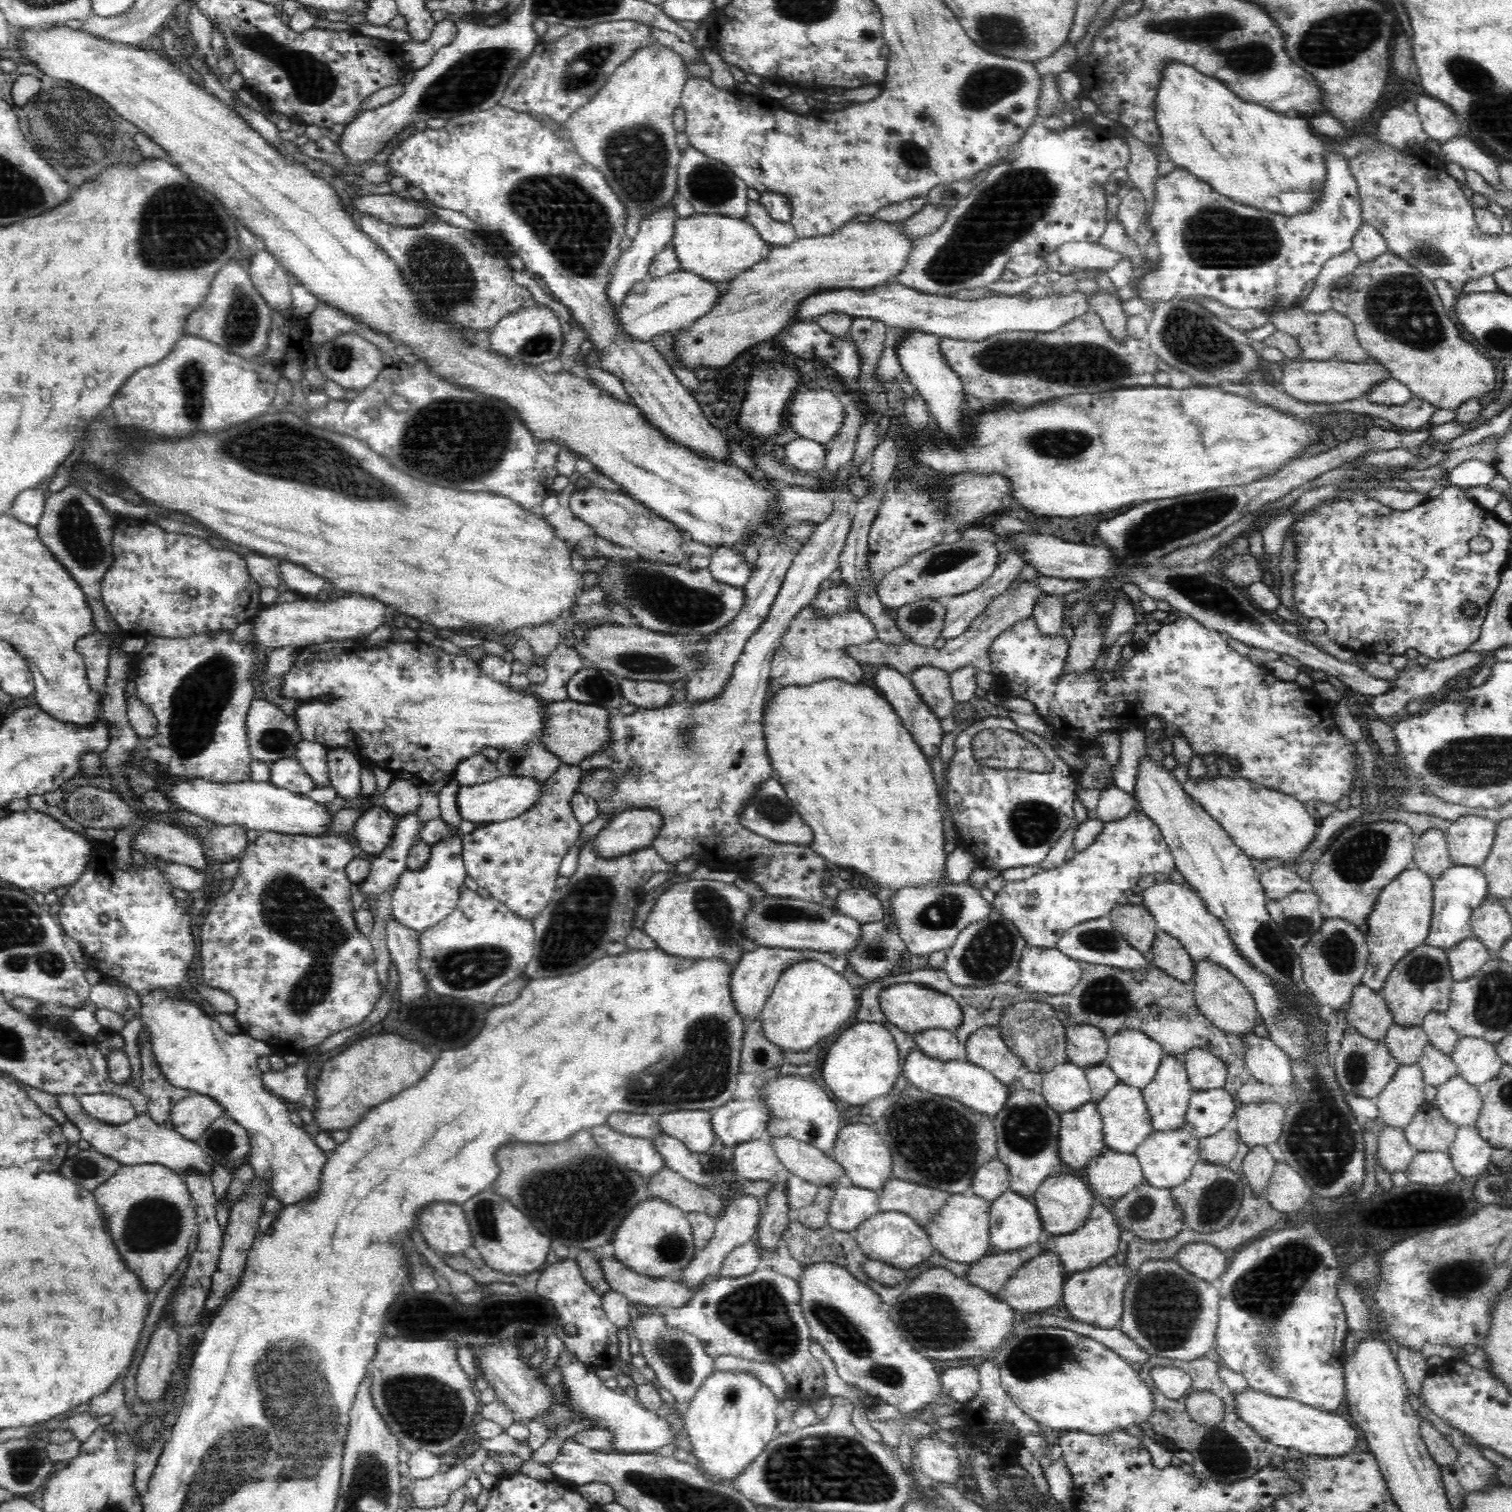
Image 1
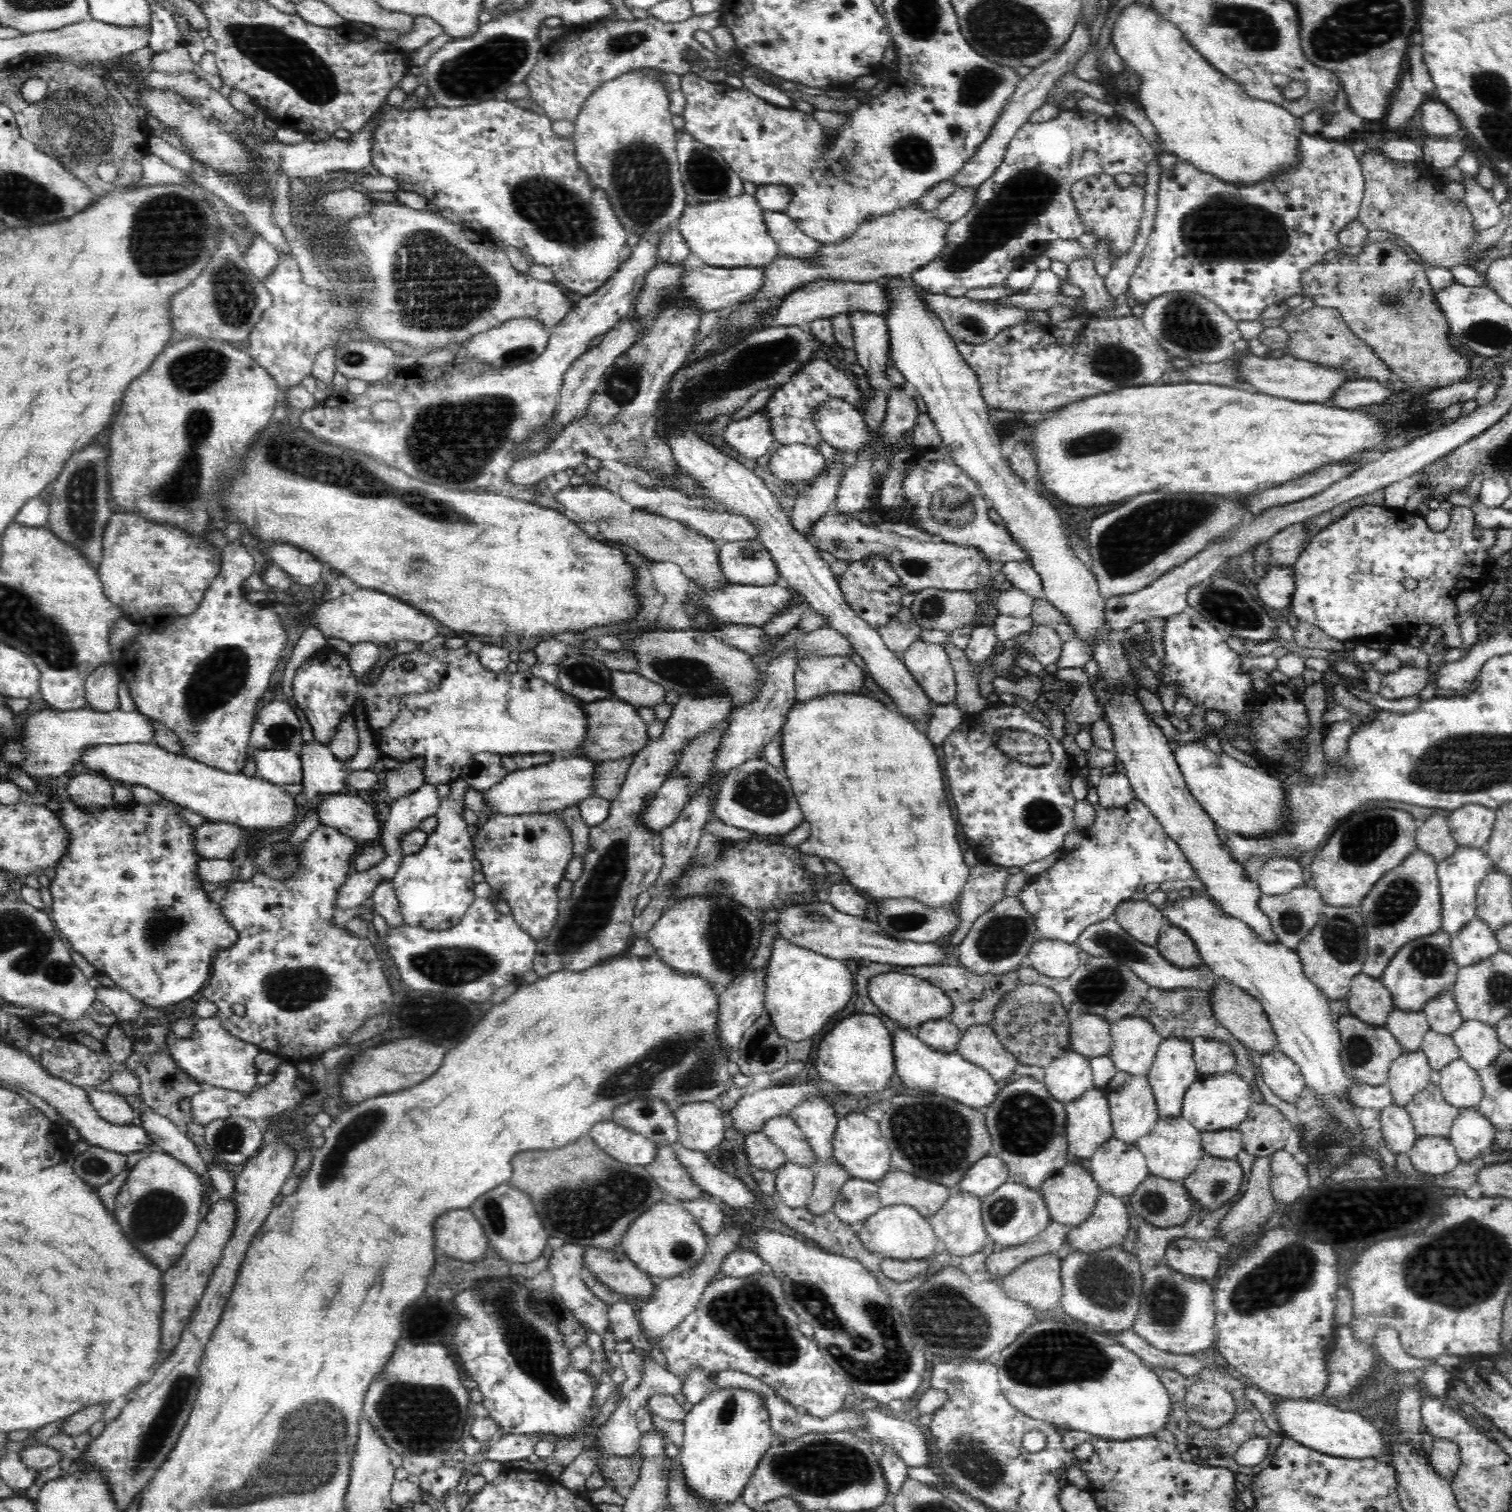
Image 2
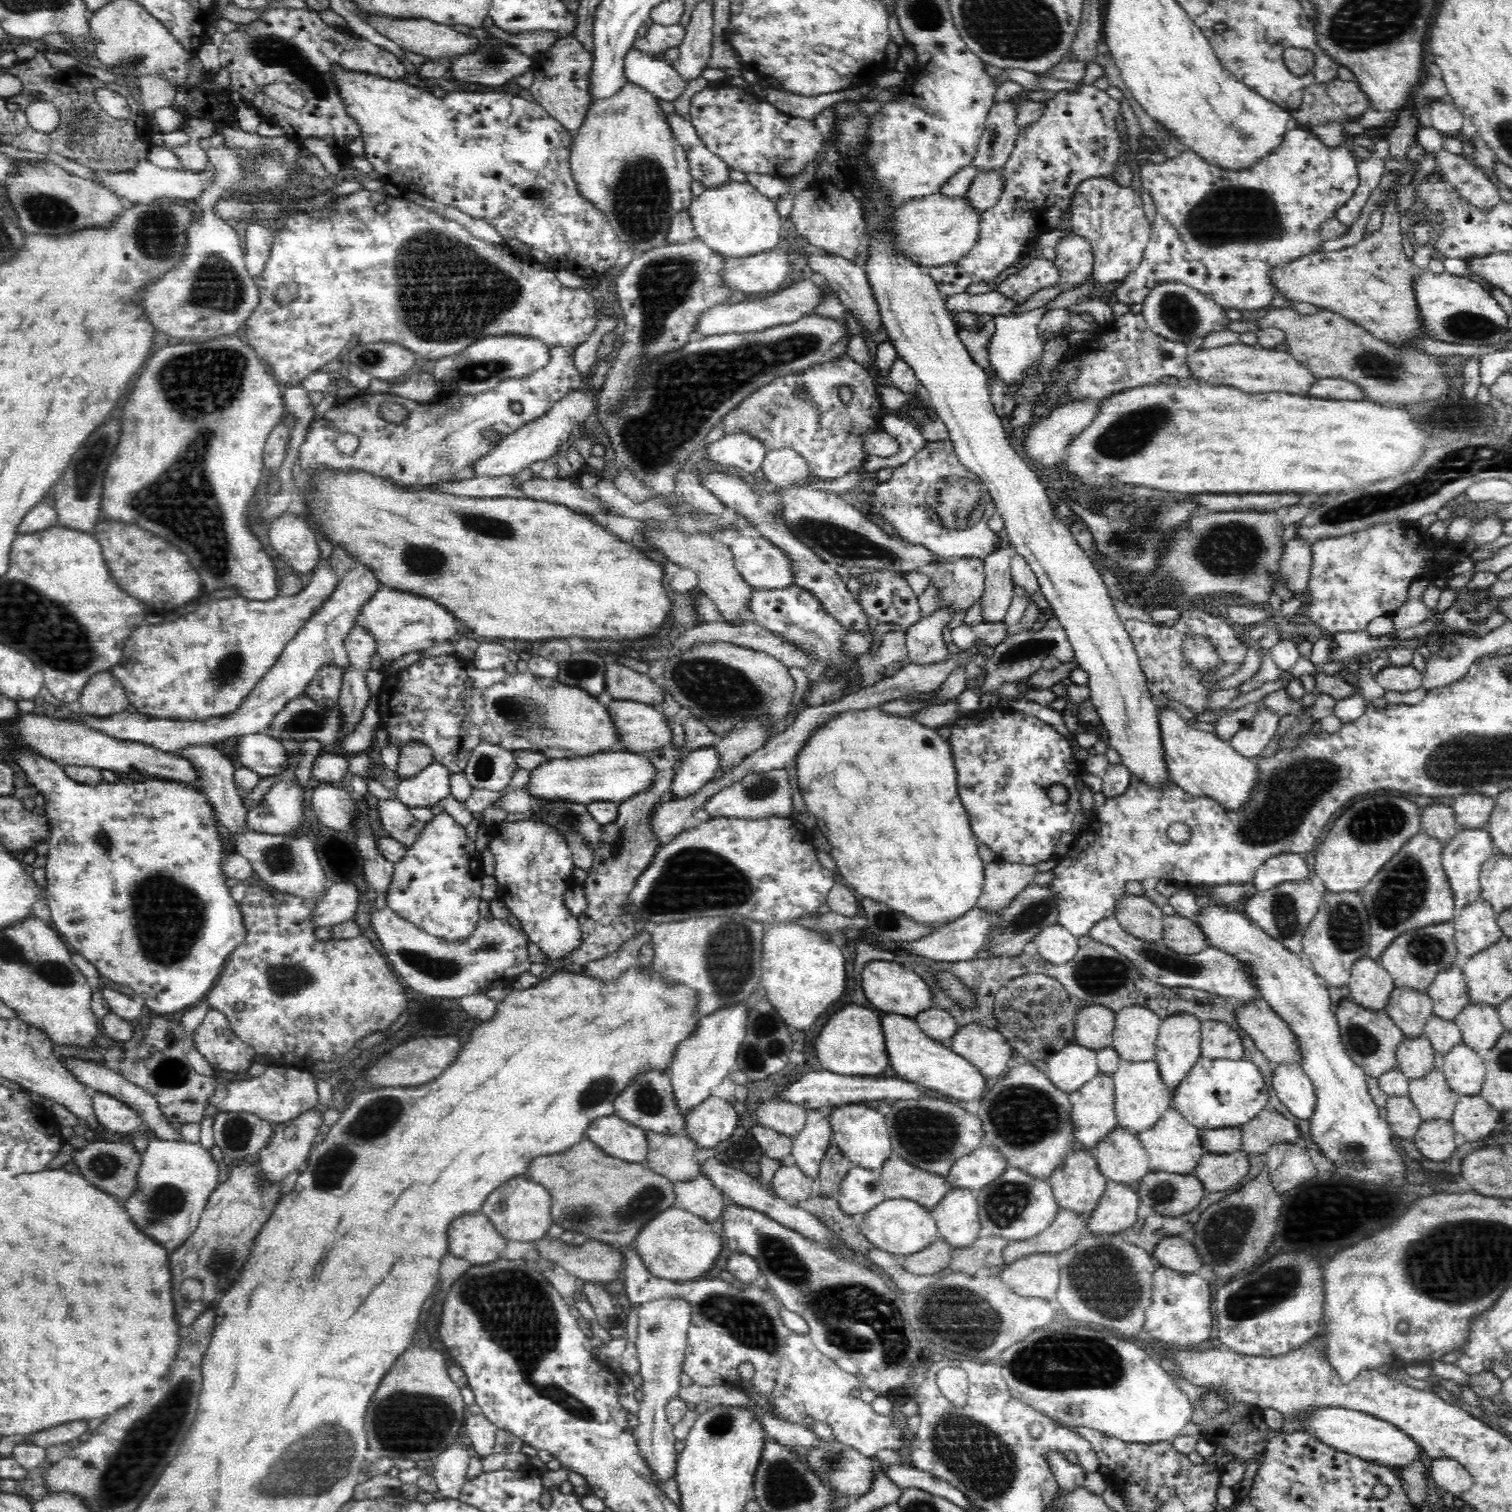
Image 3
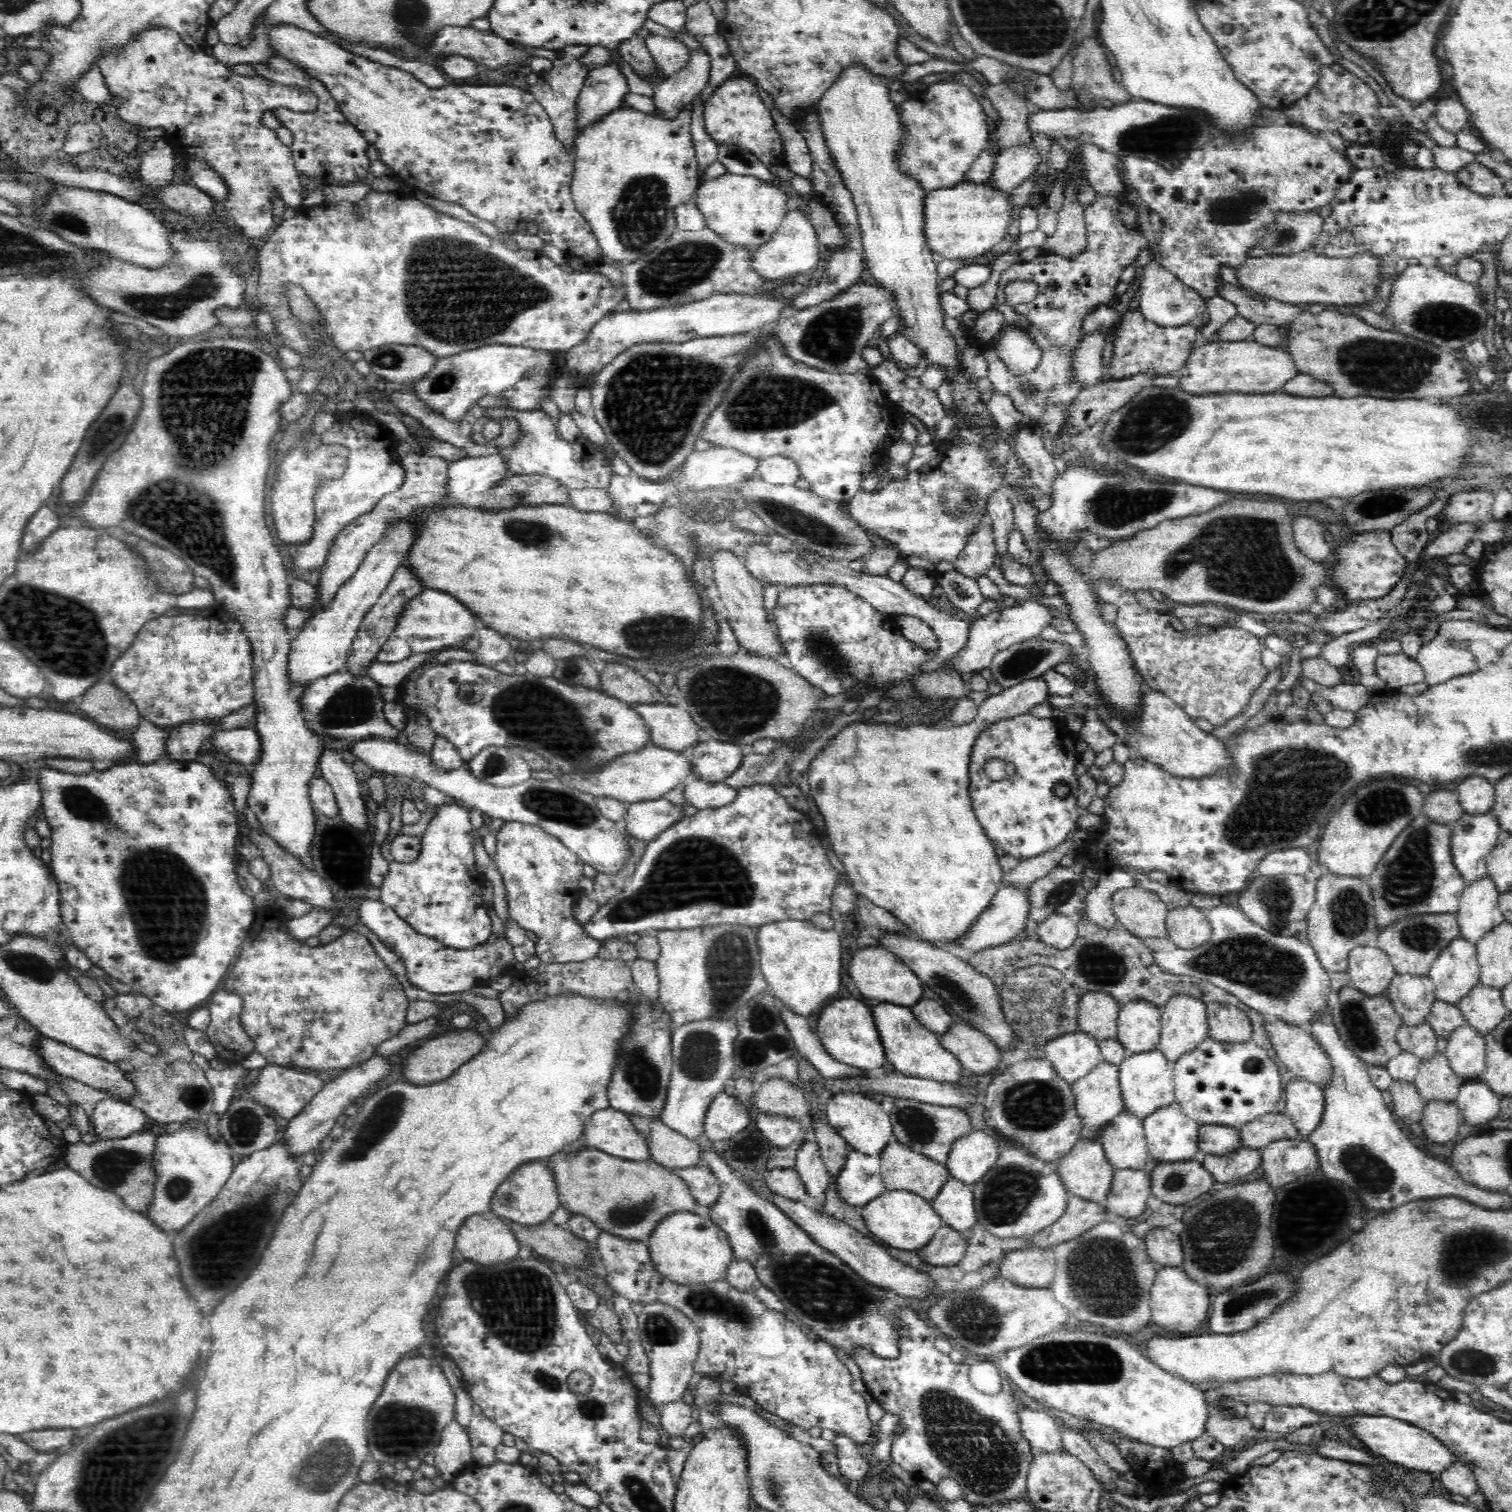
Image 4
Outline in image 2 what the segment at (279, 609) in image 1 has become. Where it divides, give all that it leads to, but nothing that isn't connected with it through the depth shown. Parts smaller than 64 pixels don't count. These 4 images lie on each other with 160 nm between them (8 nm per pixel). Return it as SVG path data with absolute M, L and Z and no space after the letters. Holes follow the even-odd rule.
M360 588L352 594L343 594L332 602L324 602L314 620L324 637L344 640L348 643L373 642L379 646L400 641L428 642L440 635L440 623L434 618L423 614L418 608L404 604L394 596L372 589Z

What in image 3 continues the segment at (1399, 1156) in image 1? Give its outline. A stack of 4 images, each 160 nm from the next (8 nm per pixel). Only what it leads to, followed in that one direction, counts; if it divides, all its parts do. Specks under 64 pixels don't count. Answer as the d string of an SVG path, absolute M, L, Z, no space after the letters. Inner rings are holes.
M1390 1096L1385 1108L1388 1111L1386 1122L1390 1123L1396 1139L1412 1141L1423 1120L1409 1096Z

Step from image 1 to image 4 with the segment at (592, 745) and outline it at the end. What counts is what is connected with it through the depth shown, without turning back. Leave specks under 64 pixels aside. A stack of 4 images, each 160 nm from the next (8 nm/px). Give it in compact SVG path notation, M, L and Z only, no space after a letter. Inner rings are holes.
M671 703L630 705L651 732L649 744L673 751L687 752L700 743L700 729L686 708Z

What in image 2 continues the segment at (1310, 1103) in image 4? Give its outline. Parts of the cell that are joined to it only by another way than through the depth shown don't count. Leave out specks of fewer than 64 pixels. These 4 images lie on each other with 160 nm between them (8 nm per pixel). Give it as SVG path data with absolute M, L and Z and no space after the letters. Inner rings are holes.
M1280 1049L1260 1054L1258 1069L1274 1095L1287 1103L1296 1103L1307 1086L1298 1065Z

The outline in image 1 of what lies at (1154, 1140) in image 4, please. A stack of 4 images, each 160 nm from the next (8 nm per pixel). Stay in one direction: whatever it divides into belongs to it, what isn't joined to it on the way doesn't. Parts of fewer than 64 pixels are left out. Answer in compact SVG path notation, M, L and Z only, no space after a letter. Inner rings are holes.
M1186 1126L1179 1129L1174 1132L1152 1132L1134 1152L1142 1167L1145 1182L1154 1187L1171 1189L1181 1185L1190 1176L1194 1165L1200 1162L1199 1140L1191 1135Z

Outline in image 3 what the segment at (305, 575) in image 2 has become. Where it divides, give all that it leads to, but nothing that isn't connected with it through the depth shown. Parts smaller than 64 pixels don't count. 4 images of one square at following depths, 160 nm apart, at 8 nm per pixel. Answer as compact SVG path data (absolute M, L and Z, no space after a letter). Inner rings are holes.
M284 512L270 523L269 541L280 554L296 550L300 556L279 556L293 570L310 572L320 562L320 549L314 538L314 529L296 513Z

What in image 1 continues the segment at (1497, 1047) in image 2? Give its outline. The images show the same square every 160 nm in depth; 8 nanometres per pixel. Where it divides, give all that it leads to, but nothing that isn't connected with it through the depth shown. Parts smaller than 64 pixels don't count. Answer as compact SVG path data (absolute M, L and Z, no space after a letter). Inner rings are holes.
M1459 1037L1450 1055L1465 1083L1475 1087L1497 1079L1504 1066L1497 1047L1486 1039Z

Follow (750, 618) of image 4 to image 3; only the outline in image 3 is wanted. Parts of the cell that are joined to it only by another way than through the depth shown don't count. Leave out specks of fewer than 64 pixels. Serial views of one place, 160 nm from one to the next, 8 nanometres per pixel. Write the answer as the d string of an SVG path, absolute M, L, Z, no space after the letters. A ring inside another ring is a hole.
M665 526L662 527L662 530L648 530L646 532L646 536L648 536L648 540L652 542L652 546L656 546L658 550L662 554L666 554L672 562L676 562L682 569L692 569L696 572L696 576L699 580L699 589L701 594L705 594L708 596L715 604L716 607L722 613L723 621L732 623L734 626L741 626L743 622L743 616L748 615L748 613L742 613L747 608L747 602L750 601L751 593L753 592L753 588L744 581L744 577L740 575L738 569L736 569L736 565L734 564L734 557L732 556L731 550L722 545L722 543L718 543L715 539L711 537L711 534L708 532L702 531L702 534L688 534L688 532L682 530L668 530Z

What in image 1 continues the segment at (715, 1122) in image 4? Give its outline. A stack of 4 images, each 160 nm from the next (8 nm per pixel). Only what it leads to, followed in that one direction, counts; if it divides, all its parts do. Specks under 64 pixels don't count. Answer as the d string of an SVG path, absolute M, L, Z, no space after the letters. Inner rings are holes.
M676 1111L658 1116L664 1134L680 1140L691 1152L707 1152L717 1140L710 1126L710 1111Z

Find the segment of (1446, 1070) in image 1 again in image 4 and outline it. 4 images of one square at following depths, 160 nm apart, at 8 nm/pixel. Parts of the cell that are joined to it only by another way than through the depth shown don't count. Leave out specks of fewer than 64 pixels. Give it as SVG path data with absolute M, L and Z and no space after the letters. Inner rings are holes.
M1436 999L1427 1016L1427 1023L1434 1029L1438 1038L1447 1039L1456 1028L1466 1023L1466 1019L1457 1004L1444 1003Z

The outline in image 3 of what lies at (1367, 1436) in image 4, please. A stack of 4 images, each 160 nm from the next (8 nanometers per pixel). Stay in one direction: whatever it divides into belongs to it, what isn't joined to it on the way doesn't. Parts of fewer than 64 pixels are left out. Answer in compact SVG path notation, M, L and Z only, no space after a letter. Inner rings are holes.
M1346 1407L1318 1408L1318 1412L1312 1410L1310 1418L1306 1420L1306 1430L1316 1438L1320 1438L1326 1446L1336 1448L1336 1451L1342 1450L1360 1459L1380 1462L1381 1465L1388 1465L1391 1468L1399 1469L1420 1460L1429 1462L1424 1450L1406 1432L1366 1412Z

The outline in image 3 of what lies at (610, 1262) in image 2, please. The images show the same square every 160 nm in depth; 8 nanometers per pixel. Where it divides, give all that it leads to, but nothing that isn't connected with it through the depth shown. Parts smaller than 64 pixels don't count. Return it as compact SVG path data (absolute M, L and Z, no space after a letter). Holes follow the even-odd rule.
M544 1235L537 1242L534 1242L535 1249L542 1258L550 1260L553 1264L563 1266L570 1274L581 1278L583 1281L604 1284L616 1280L621 1276L622 1267L625 1264L625 1257L618 1247L609 1246L602 1241L588 1238L580 1246L568 1245L562 1239L550 1239Z

